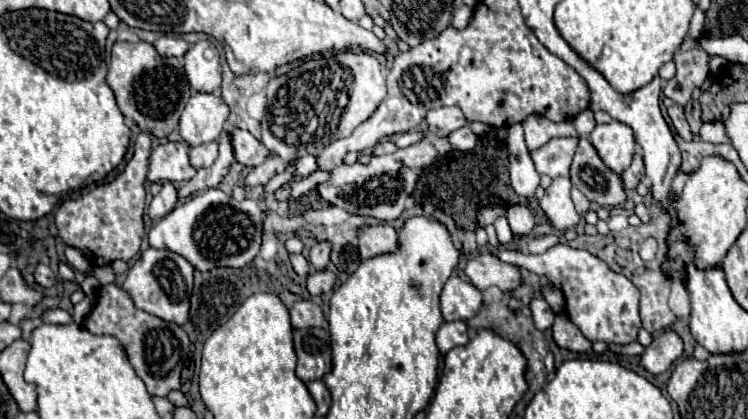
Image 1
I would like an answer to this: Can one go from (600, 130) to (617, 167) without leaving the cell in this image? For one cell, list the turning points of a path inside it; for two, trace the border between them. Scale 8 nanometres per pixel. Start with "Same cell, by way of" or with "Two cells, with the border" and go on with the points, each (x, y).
Same cell, by way of (607, 132)

